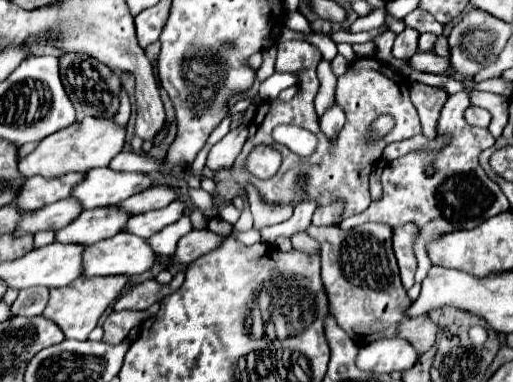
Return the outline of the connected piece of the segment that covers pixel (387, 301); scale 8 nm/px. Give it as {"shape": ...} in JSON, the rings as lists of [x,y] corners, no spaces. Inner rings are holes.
{"shape":[[[362,224],[354,230],[342,230],[346,244],[332,252],[332,258],[322,256],[322,282],[330,300],[330,312],[336,316],[338,326],[358,344],[370,344],[374,338],[402,338],[408,340],[418,354],[424,354],[434,346],[438,326],[430,316],[408,318],[406,308],[410,298],[400,282],[396,256],[392,252],[392,228],[386,224]]]}

